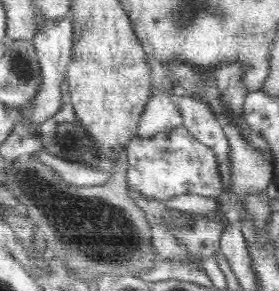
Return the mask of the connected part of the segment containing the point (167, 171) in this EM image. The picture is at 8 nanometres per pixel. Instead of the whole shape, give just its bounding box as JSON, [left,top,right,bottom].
[126,124,225,203]

